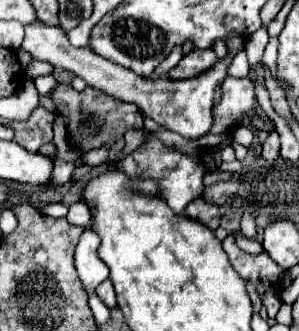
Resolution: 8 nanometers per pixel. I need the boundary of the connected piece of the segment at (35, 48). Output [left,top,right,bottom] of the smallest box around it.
[21,19,233,139]

